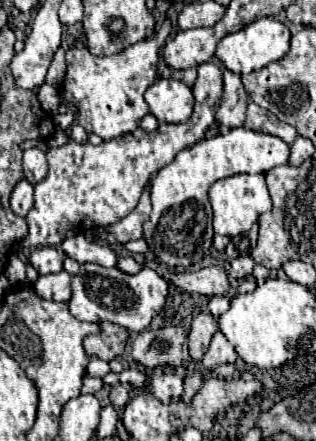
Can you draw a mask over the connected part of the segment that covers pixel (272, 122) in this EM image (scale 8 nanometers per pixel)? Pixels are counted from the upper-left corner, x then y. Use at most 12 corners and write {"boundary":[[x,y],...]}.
{"boundary":[[250,102],[244,126],[294,142],[294,128]]}

